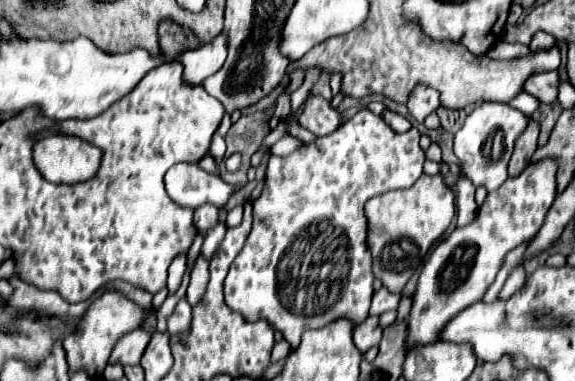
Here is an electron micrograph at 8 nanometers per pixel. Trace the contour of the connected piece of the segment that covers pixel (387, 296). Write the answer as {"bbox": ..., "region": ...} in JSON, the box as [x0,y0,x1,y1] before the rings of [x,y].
{"bbox":[371,286,399,316],"region":[[[385,286],[381,290],[377,290],[373,294],[373,304],[371,304],[371,316],[379,316],[387,310],[397,310],[397,304],[399,304],[399,294],[393,294],[389,290],[385,290]]]}

